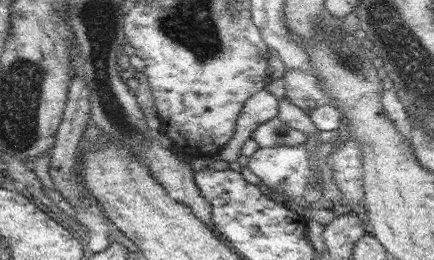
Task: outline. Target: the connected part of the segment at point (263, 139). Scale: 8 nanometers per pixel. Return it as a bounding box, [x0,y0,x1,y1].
[251,115,308,148]

